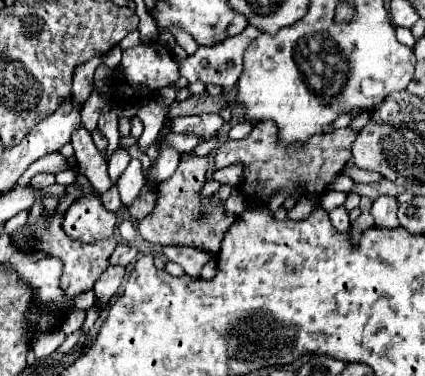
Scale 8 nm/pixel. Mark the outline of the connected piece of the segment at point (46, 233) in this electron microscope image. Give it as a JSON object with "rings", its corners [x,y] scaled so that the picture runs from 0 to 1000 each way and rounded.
{"rings":[[[108,556],[99,561],[99,577],[85,588],[85,598],[56,598],[52,614],[66,614],[75,620],[75,673],[71,684],[75,689],[99,689],[99,684],[136,684],[146,699],[151,699],[151,715],[146,715],[146,737],[141,737],[141,763],[146,774],[155,779],[155,790],[174,790],[174,785],[188,785],[188,779],[202,779],[221,763],[221,753],[235,742],[240,721],[249,721],[254,710],[254,689],[259,678],[268,673],[268,657],[278,646],[278,636],[264,625],[254,636],[240,636],[240,641],[221,641],[221,646],[193,646],[193,641],[179,641],[169,636],[165,625],[151,620],[146,609],[146,582],[151,582],[151,566],[108,566]]]}

